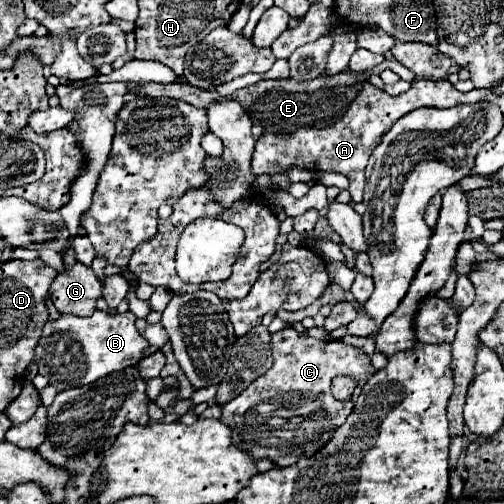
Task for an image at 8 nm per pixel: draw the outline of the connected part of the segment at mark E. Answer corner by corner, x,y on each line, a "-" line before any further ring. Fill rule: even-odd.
344,71
334,77
320,75
304,83
298,83
294,79
286,81
264,79
258,81
256,85
238,89
236,93
232,93
232,99
244,107
252,123
262,125
262,133
290,135
294,133
294,129
300,127
330,127
336,121
340,121
342,115
348,111
352,99
356,99
356,95
362,91
366,79
368,77
364,73
352,73
352,71

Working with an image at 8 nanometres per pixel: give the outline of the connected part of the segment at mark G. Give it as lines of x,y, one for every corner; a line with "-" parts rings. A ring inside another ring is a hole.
76,263
56,275
50,287
50,299
60,313
90,315
96,309
96,299
102,295
100,279
92,267

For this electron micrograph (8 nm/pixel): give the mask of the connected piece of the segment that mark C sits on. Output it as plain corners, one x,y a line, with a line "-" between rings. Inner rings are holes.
286,327
271,335
271,351
272,369
260,375
260,379
252,381
236,399
230,399
228,403
224,403
220,421
232,429
234,441
238,441
244,447
246,455
250,455
252,459
270,459
276,465
286,467
296,463
300,457
314,455
332,437
332,431
338,429
344,423
344,419
350,415
356,395
360,393
362,385
374,375
374,369
370,365
370,357
362,349
346,345
342,341
334,341
334,339
318,341
304,333
298,333
292,327
-
336,375
348,375
356,379
358,383
354,395
348,401
336,401
330,395
330,381

